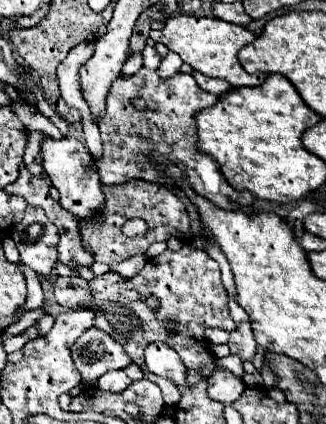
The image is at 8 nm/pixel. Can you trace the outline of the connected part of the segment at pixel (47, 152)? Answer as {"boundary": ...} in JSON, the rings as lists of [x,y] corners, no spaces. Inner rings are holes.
{"boundary":[[[45,136],[41,140],[41,156],[43,156],[43,168],[49,174],[53,186],[61,192],[59,204],[75,214],[77,218],[91,218],[99,208],[105,204],[105,194],[101,190],[99,174],[93,162],[93,156],[85,148],[83,142],[75,138],[61,138],[55,140],[51,136]]]}

